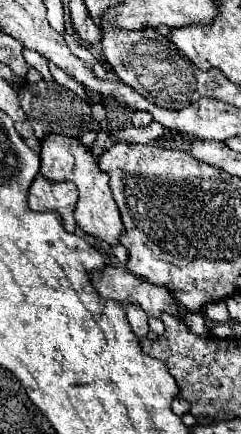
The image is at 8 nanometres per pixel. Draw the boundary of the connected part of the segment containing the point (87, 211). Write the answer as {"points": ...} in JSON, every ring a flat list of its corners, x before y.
{"points":[[49,133,41,139,41,153,39,155,41,155,41,175,45,179,49,179,49,181,71,181,77,185,77,189,79,189,79,201,75,207,77,225,85,233,99,237,99,239,107,241,109,245,117,243,121,231,125,231,123,221,121,221,121,213,119,213,119,207,111,195,109,175,99,169,91,151,85,145,81,145,81,141,75,137]]}

